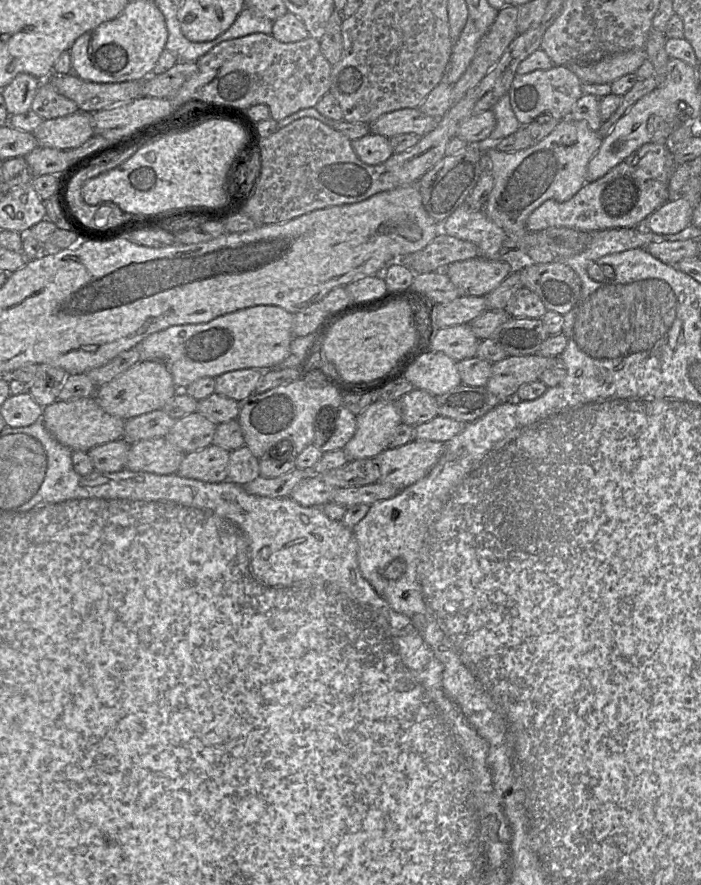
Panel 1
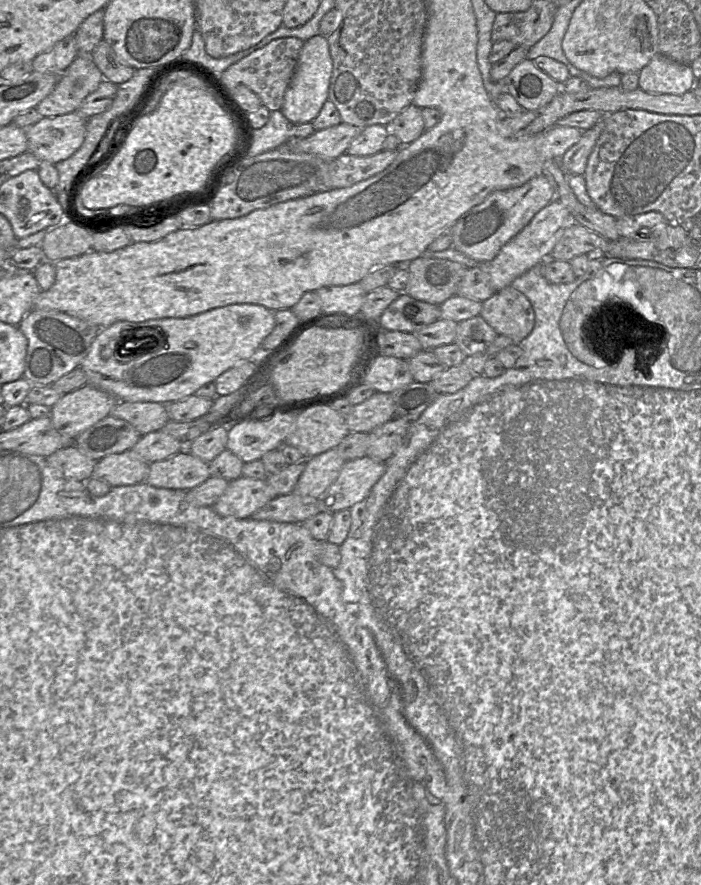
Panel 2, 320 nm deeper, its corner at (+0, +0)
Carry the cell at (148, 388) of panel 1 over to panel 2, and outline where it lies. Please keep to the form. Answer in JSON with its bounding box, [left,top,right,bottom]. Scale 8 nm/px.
[50,384,117,438]

